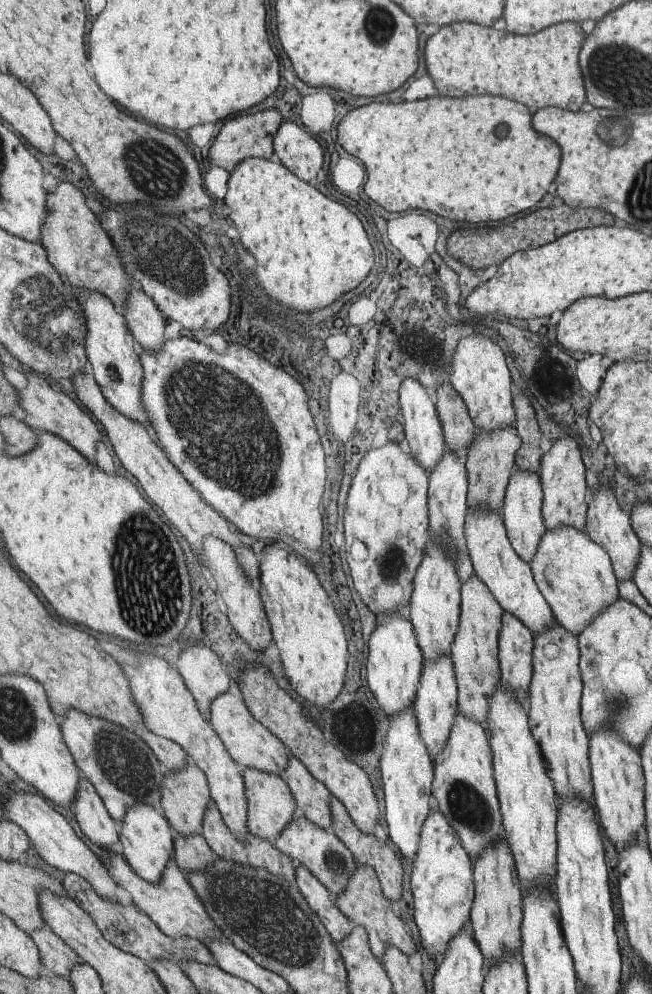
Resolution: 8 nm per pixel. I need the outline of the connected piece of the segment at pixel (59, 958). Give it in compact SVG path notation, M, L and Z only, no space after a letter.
M48 925L32 932L32 939L40 950L42 966L45 971L69 978L69 974L80 964L80 956Z

